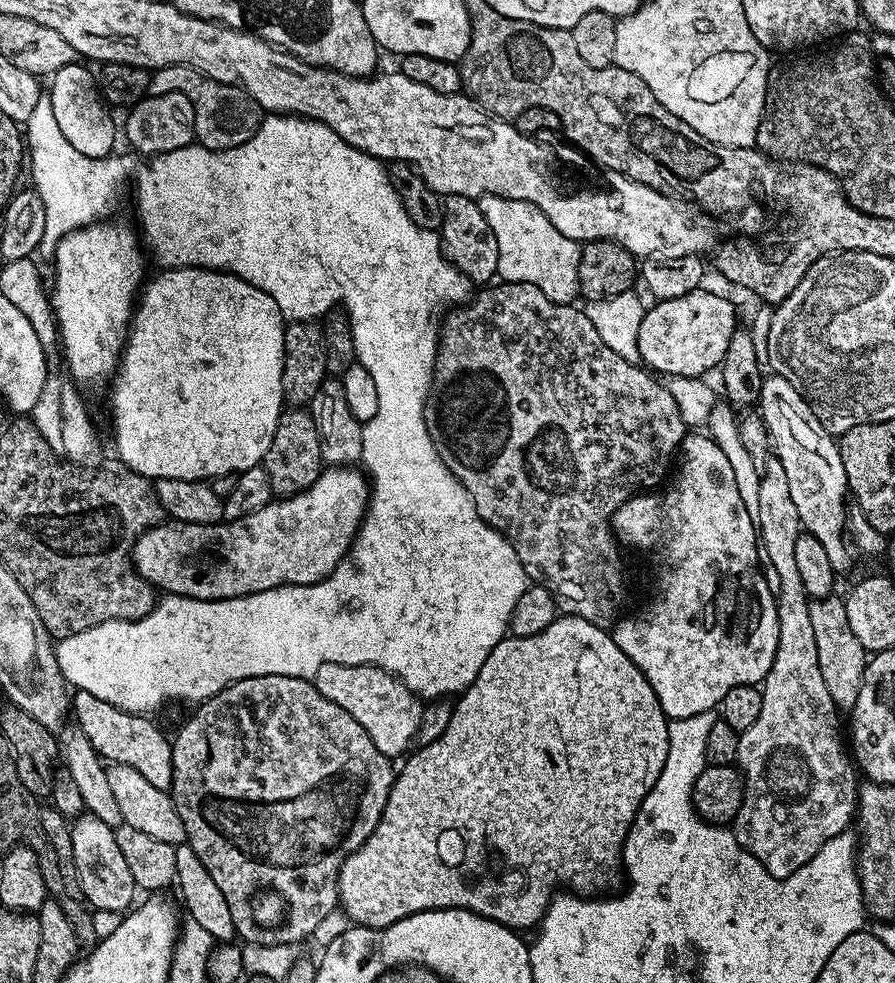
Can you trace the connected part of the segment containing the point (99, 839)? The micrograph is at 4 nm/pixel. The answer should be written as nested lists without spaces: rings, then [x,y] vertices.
[[[91,814],[75,817],[71,829],[72,859],[70,864],[71,867],[76,867],[76,876],[80,879],[81,890],[84,891],[83,899],[98,912],[110,910],[121,914],[127,913],[137,899],[135,896],[138,895],[138,889],[134,882],[134,874],[130,874],[130,866],[126,866],[126,858],[122,858],[116,829]]]

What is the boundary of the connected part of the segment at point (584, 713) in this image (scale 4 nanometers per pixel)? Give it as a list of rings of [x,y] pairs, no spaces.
[[[560,614],[554,622],[550,622],[550,626],[546,626],[546,630],[542,630],[542,634],[509,635],[500,640],[498,646],[494,646],[482,670],[476,675],[475,682],[459,693],[454,705],[449,725],[441,736],[429,745],[417,747],[403,761],[405,764],[401,768],[399,765],[378,826],[374,826],[370,838],[366,838],[366,842],[362,842],[362,846],[354,850],[346,862],[342,862],[342,870],[338,874],[339,911],[346,913],[353,925],[385,928],[419,912],[430,912],[437,908],[461,908],[490,918],[507,928],[524,930],[520,928],[535,929],[543,920],[544,912],[557,895],[556,887],[560,880],[569,884],[573,893],[585,898],[612,890],[607,888],[614,887],[622,880],[624,843],[630,826],[646,794],[650,794],[654,782],[658,782],[662,766],[666,766],[670,721],[650,682],[646,682],[638,666],[634,666],[634,662],[622,654],[611,631],[586,622],[586,618]]]

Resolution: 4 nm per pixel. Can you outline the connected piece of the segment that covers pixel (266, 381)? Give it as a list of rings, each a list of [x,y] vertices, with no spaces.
[[[173,268],[161,271],[159,274],[161,276],[156,276],[153,280],[151,277],[143,285],[142,291],[139,293],[138,303],[135,305],[132,313],[132,323],[128,329],[128,339],[125,340],[124,350],[120,354],[120,363],[110,380],[110,385],[112,384],[112,428],[116,431],[116,452],[120,455],[119,463],[138,474],[155,478],[156,480],[202,480],[205,482],[211,482],[217,476],[230,475],[232,473],[239,474],[257,467],[263,461],[266,450],[270,450],[270,442],[274,442],[274,434],[280,421],[280,414],[286,407],[284,387],[282,386],[282,362],[284,361],[284,330],[286,321],[278,310],[278,302],[274,302],[274,298],[270,298],[270,294],[258,290],[258,286],[254,286],[237,276],[231,276],[228,272],[216,272],[213,268]]]

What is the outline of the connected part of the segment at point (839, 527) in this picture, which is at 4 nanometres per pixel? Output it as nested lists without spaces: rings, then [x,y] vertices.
[[[765,375],[758,414],[764,419],[771,451],[775,459],[782,462],[782,470],[786,470],[790,499],[798,509],[803,531],[822,542],[826,555],[830,557],[830,566],[838,574],[844,574],[852,564],[854,548],[846,531],[846,521],[850,516],[850,511],[844,505],[848,479],[842,466],[839,443],[824,429],[804,393],[790,386],[790,382],[781,376]]]

